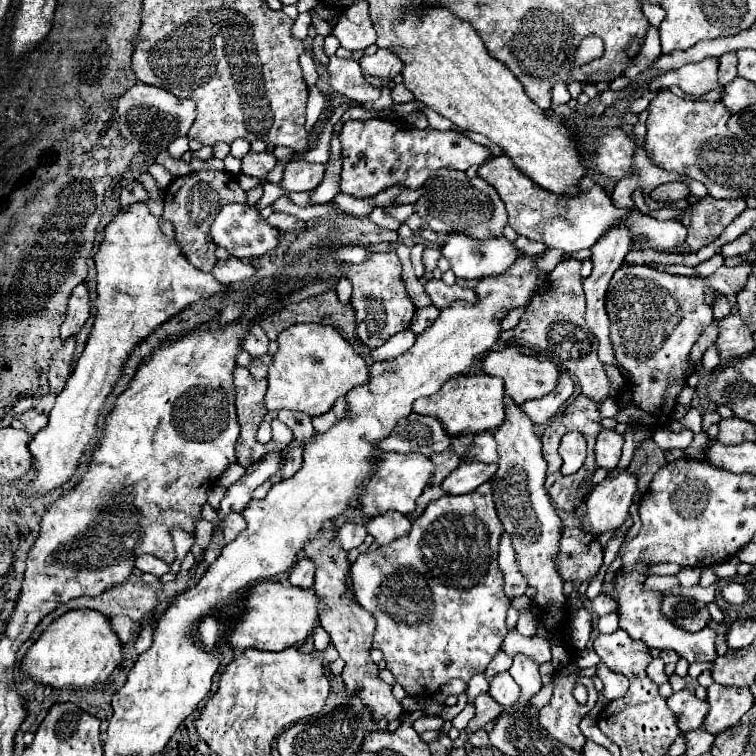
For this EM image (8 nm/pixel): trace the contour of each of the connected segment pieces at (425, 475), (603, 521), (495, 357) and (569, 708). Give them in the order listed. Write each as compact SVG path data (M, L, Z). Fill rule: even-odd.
M380 453L376 459L376 471L366 485L364 495L358 499L358 507L364 517L378 517L388 511L398 511L402 515L410 515L414 511L414 501L422 491L430 485L430 477L434 471L434 463L418 453L402 455L402 453Z
M628 469L598 483L588 497L588 521L592 529L604 533L606 529L620 527L628 517L628 507L636 491L638 479Z
M506 347L502 351L490 351L484 361L482 361L482 371L488 375L496 375L504 379L504 387L506 387L506 395L516 403L524 403L528 399L538 399L544 397L546 393L550 393L556 387L558 381L558 367L544 359L544 357L532 357L532 355L524 355L520 353L518 347Z
M570 661L564 669L558 669L558 671L556 671L552 699L550 699L550 703L548 703L546 707L542 707L540 713L538 713L538 721L540 721L540 725L542 725L542 727L544 727L554 739L560 739L564 745L568 745L568 747L574 749L574 751L582 751L582 747L584 747L584 743L586 743L586 737L582 735L582 731L580 731L578 725L580 725L580 721L584 719L584 715L590 713L590 709L596 705L596 699L598 699L598 691L594 689L592 679L578 677L578 675L576 675L578 671L580 671L580 667L578 667L574 661ZM576 683L581 683L585 687L588 687L588 695L590 695L590 699L588 699L586 705L580 705L580 703L574 699L574 695L572 695L572 689L574 689Z

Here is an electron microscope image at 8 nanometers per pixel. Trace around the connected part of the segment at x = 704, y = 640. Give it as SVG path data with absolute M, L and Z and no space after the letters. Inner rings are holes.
M640 561L634 569L622 569L618 573L612 573L612 585L614 589L610 591L610 595L618 601L618 617L620 617L620 629L624 629L632 639L640 639L644 641L648 647L656 647L656 649L672 649L676 651L680 657L684 657L688 663L696 663L696 661L714 661L716 649L714 649L714 639L716 633L712 629L702 629L698 633L690 633L684 629L678 629L670 619L666 619L666 615L660 611L662 605L662 593L660 591L650 591L644 589L644 581L648 577L650 565L646 565L644 561Z

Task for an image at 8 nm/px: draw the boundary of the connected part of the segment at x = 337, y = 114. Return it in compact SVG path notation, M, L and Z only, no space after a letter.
M344 103L344 105L336 107L336 109L332 111L332 115L328 117L328 121L324 123L316 147L310 149L306 155L294 155L294 161L298 161L298 159L306 159L306 161L314 161L314 163L326 163L326 161L330 159L330 139L332 139L334 125L338 123L338 119L344 115L344 111L346 111L350 105L354 105L354 103Z

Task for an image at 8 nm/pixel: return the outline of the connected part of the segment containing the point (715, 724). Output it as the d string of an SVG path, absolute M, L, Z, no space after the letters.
M712 683L706 691L710 711L706 715L704 729L712 735L734 727L740 717L754 705L754 697L748 687L722 687L718 683Z

